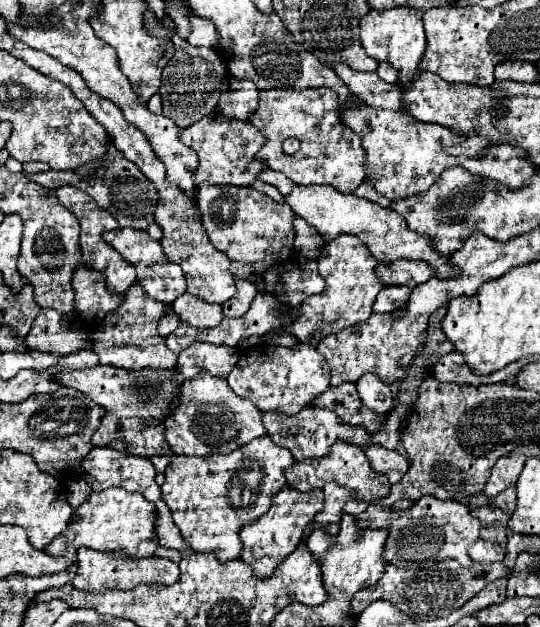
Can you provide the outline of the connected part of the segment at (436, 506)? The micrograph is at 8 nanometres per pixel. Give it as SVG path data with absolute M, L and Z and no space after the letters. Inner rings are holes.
M424 495L420 497L410 509L390 513L384 505L370 505L362 515L356 517L360 527L370 529L388 529L388 541L386 541L386 553L384 559L398 567L408 567L412 561L442 561L442 559L456 559L462 567L472 567L472 559L468 555L468 549L478 541L480 533L480 521L476 517L470 517L470 511L466 505L458 501L440 501L436 497Z

